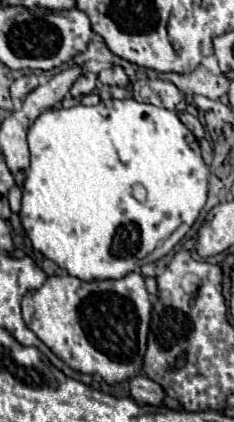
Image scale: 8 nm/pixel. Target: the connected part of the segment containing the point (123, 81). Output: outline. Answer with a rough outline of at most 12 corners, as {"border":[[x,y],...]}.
{"border":[[123,67],[105,69],[99,73],[99,81],[107,85],[127,87],[129,77]]}

